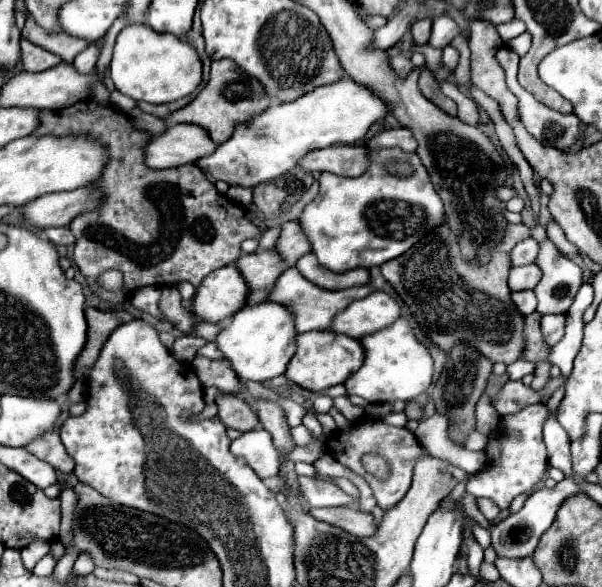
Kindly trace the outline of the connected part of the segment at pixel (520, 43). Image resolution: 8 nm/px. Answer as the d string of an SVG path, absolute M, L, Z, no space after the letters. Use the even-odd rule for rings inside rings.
M526 31L526 33L522 33L522 35L518 35L514 41L508 41L506 43L510 49L514 49L520 57L524 57L526 53L528 53L528 49L530 49L530 45L532 45L532 37L530 37L530 33Z

